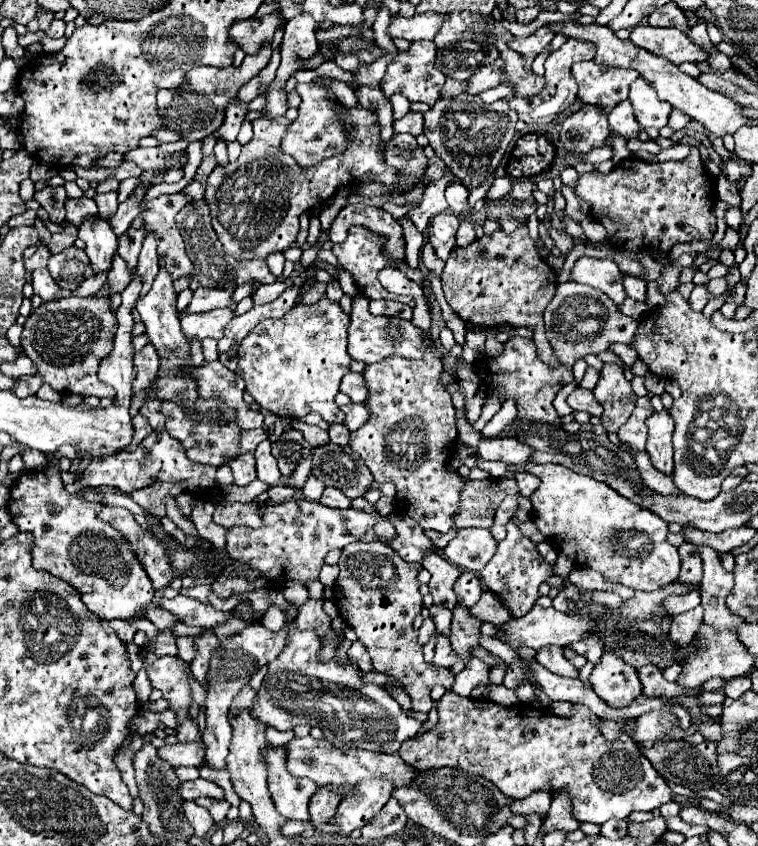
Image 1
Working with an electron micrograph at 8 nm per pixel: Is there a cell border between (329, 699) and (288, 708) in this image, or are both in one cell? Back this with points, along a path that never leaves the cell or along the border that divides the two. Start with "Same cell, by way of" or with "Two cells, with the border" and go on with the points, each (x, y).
Same cell, by way of (308, 703)

